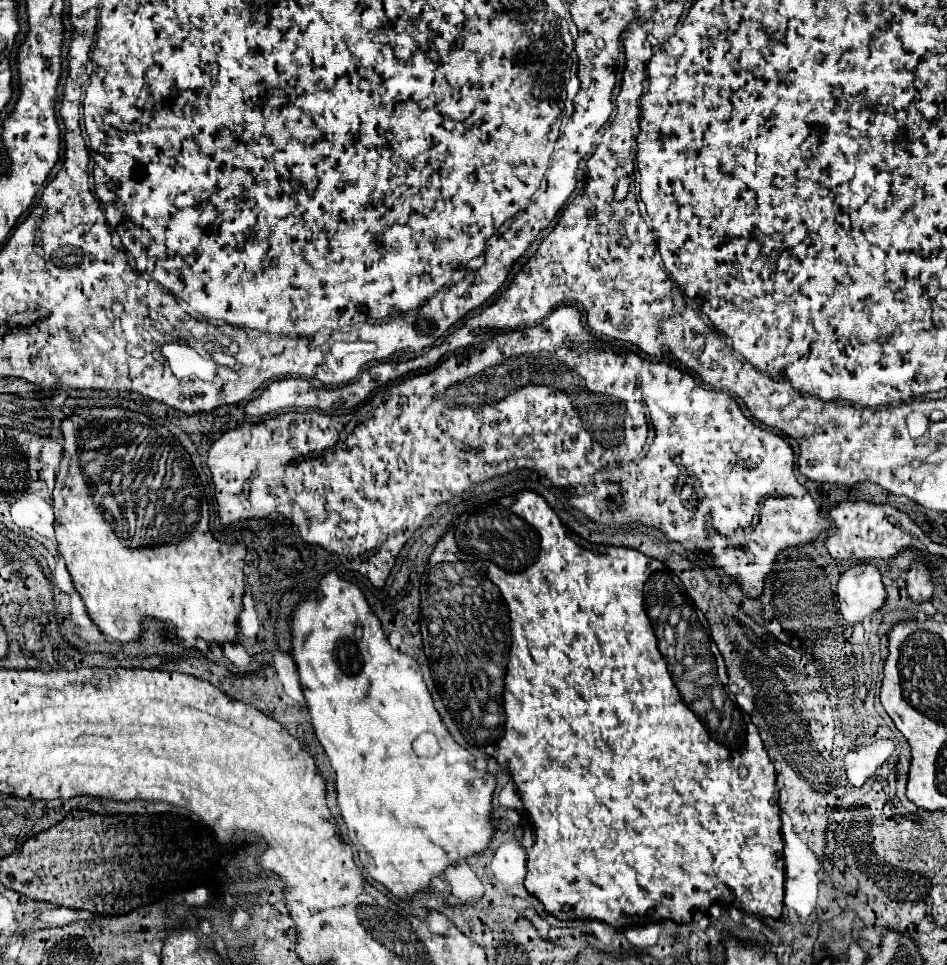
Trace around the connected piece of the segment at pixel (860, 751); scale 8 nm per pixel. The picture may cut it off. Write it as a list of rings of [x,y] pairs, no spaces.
[[[875,740],[869,746],[859,746],[857,750],[845,756],[847,780],[853,786],[863,786],[869,778],[873,778],[875,770],[881,768],[895,752],[895,744],[891,740]]]

